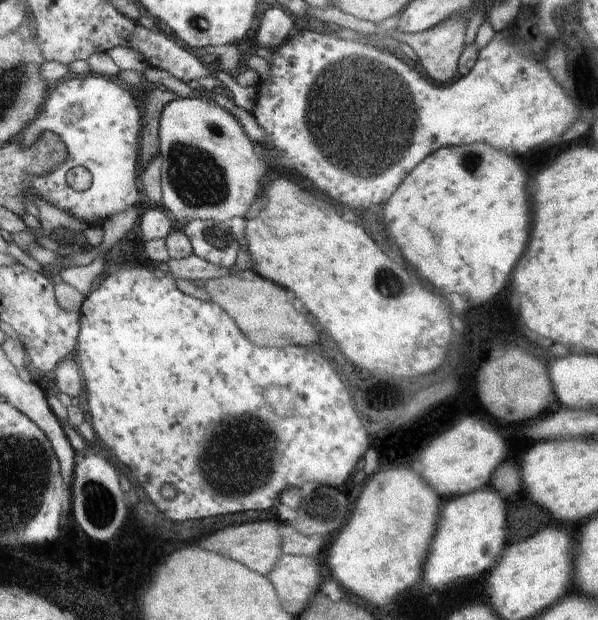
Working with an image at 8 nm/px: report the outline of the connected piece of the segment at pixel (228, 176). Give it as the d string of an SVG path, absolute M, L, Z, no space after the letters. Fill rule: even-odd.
M180 98L171 101L163 111L160 141L164 159L164 206L175 214L178 224L197 220L227 222L237 216L249 219L249 212L259 194L263 192L263 178L269 172L269 164L257 154L255 142L245 132L243 124L218 103L205 102L201 98Z

